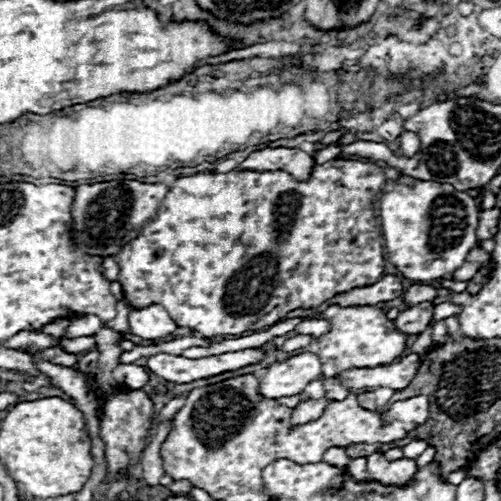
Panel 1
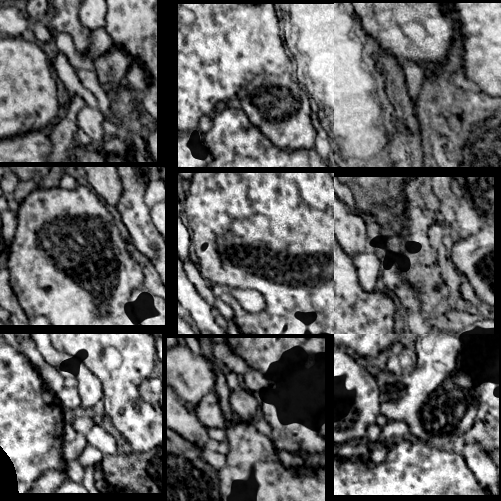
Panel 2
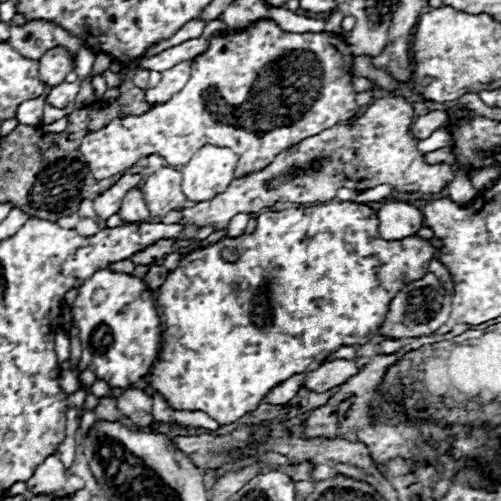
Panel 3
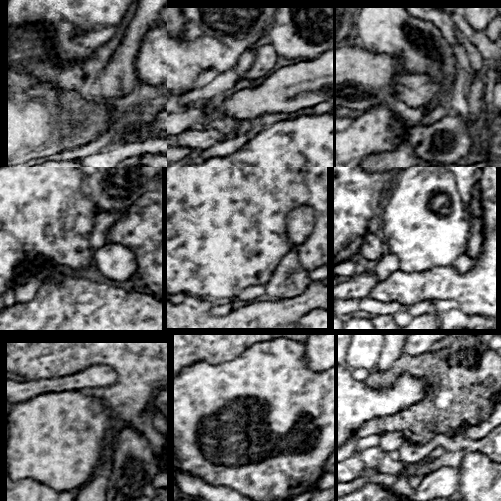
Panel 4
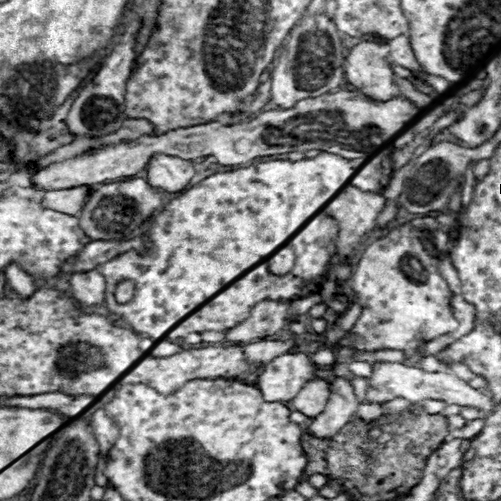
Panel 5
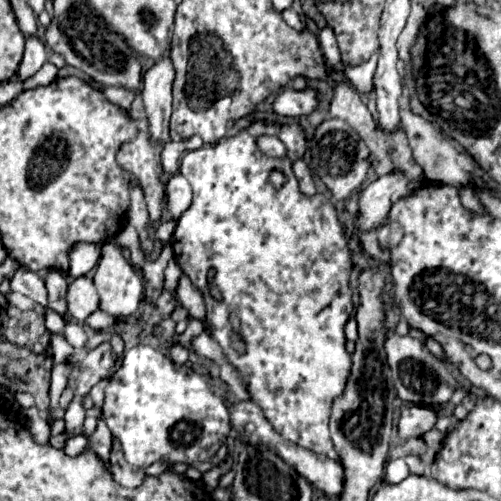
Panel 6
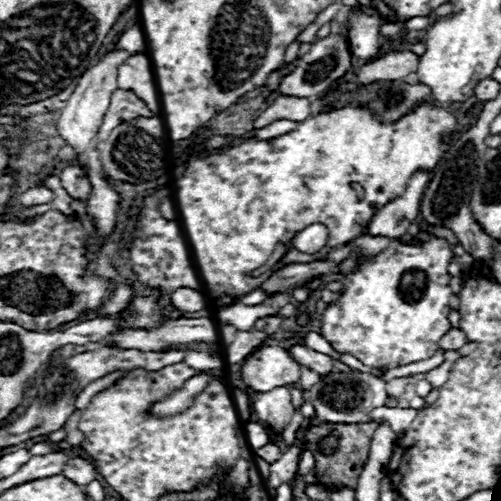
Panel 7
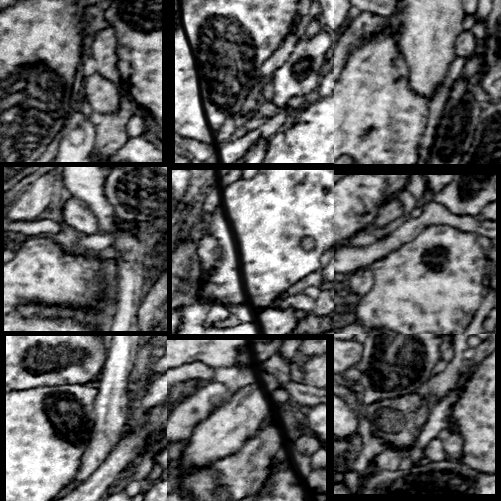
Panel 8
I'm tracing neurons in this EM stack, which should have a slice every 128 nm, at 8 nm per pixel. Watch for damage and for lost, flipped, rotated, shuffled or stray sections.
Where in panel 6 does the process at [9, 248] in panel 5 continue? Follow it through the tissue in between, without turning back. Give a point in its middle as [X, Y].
[355, 24]

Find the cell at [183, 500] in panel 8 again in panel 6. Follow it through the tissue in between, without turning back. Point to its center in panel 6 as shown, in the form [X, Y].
[34, 56]

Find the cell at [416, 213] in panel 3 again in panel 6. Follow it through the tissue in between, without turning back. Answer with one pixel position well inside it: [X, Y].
[293, 103]

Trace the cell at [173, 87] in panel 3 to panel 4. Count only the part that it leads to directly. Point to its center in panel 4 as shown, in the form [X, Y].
[345, 450]

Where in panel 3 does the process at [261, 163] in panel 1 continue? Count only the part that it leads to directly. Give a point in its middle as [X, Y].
[333, 372]

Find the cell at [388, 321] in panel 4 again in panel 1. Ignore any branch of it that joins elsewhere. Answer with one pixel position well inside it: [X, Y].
[413, 321]

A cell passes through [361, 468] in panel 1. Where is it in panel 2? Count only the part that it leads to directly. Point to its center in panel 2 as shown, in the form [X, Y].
[68, 398]

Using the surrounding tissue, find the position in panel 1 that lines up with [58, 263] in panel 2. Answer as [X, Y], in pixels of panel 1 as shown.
[230, 456]

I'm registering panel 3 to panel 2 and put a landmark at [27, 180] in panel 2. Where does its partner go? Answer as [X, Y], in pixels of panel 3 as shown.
[364, 57]

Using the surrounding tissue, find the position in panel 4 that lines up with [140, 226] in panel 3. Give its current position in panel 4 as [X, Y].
[384, 299]

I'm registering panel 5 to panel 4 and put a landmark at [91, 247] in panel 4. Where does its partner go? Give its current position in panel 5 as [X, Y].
[74, 280]

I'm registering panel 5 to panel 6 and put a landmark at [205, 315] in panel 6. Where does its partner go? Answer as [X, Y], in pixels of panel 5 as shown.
[296, 285]

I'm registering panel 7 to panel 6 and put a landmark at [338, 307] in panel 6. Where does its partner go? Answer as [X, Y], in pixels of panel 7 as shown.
[265, 141]

